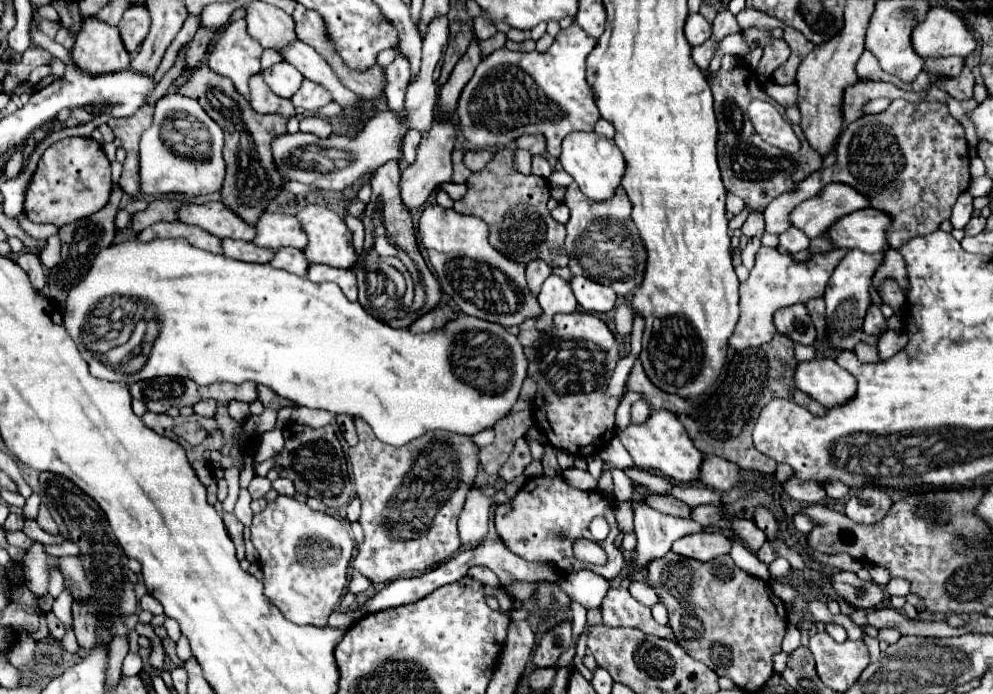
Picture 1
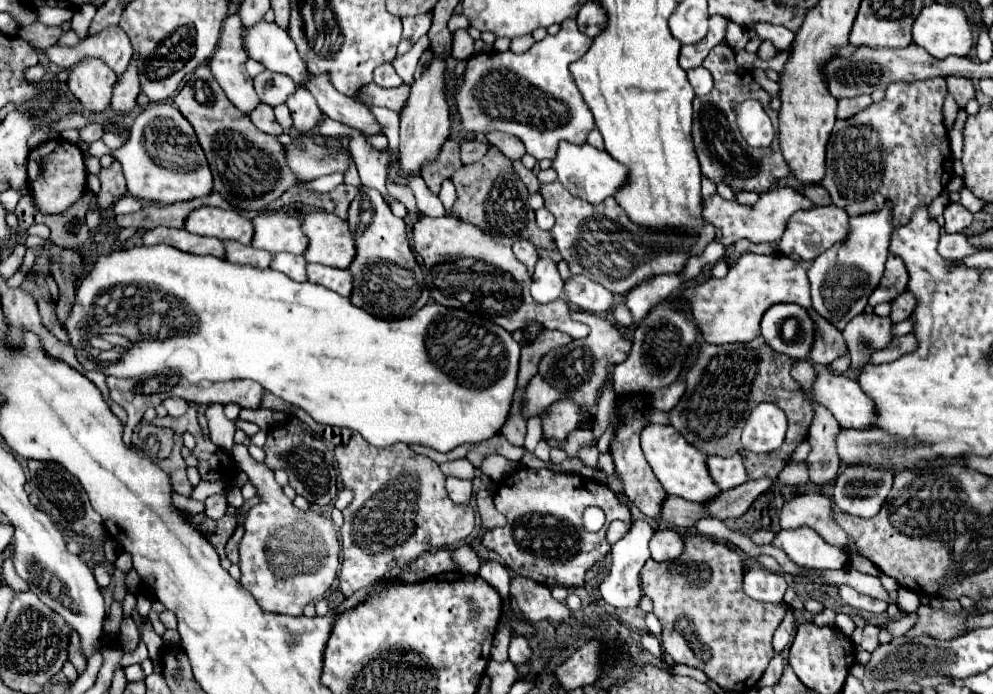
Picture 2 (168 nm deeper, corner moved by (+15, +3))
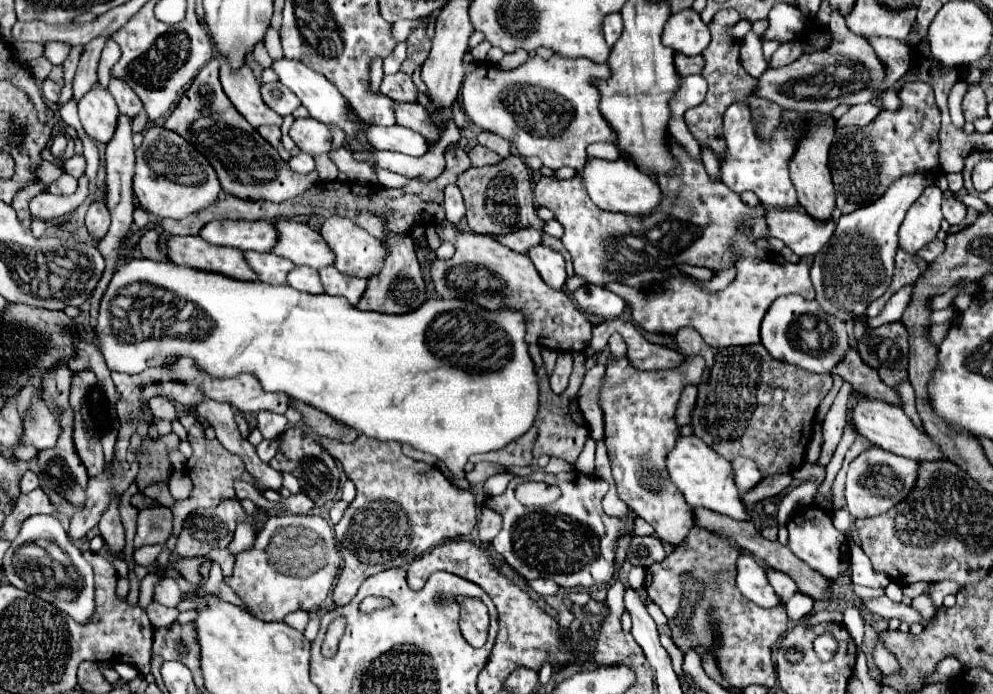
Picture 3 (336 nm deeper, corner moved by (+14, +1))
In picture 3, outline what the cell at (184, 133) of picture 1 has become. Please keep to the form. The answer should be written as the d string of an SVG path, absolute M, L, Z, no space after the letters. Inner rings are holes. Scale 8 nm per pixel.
M161 124L143 130L143 144L135 150L137 166L133 176L133 192L139 204L159 218L185 218L197 210L211 206L221 192L217 174L207 158L197 152L185 138Z

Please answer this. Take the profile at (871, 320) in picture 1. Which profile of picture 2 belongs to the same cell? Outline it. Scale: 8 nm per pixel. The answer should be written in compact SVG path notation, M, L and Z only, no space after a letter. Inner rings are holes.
M860 314L852 318L842 330L844 340L850 352L850 368L862 370L868 362L872 352L888 348L892 342L892 320L880 318L876 314Z

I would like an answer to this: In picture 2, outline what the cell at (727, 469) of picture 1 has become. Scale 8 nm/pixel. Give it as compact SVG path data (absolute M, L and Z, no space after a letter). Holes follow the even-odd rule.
M740 454L734 456L710 456L708 458L708 470L714 482L720 486L720 490L730 490L736 488L744 482L748 482L748 472L742 462Z

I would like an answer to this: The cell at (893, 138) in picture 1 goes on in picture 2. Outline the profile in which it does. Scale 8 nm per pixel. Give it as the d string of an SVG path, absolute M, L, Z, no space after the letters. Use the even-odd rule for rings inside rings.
M930 78L916 82L892 82L886 88L886 98L868 106L852 118L838 120L826 150L826 176L822 186L830 192L834 206L858 216L880 210L886 200L894 202L894 226L908 224L914 208L928 206L952 178L952 152L948 132L942 120L942 102L946 96L946 80Z

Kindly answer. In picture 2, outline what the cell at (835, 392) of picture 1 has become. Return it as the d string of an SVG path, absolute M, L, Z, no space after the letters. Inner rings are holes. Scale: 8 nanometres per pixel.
M824 370L816 376L812 392L842 428L870 430L876 426L876 404L860 390L856 380Z

